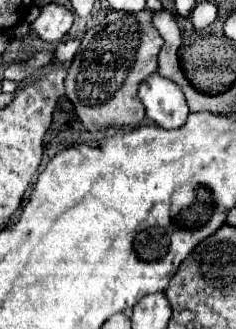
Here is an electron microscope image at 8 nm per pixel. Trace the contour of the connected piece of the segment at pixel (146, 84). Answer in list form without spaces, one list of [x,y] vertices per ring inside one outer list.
[[[151,73],[139,85],[139,99],[147,117],[163,129],[179,129],[189,117],[189,107],[179,85],[159,73]]]

